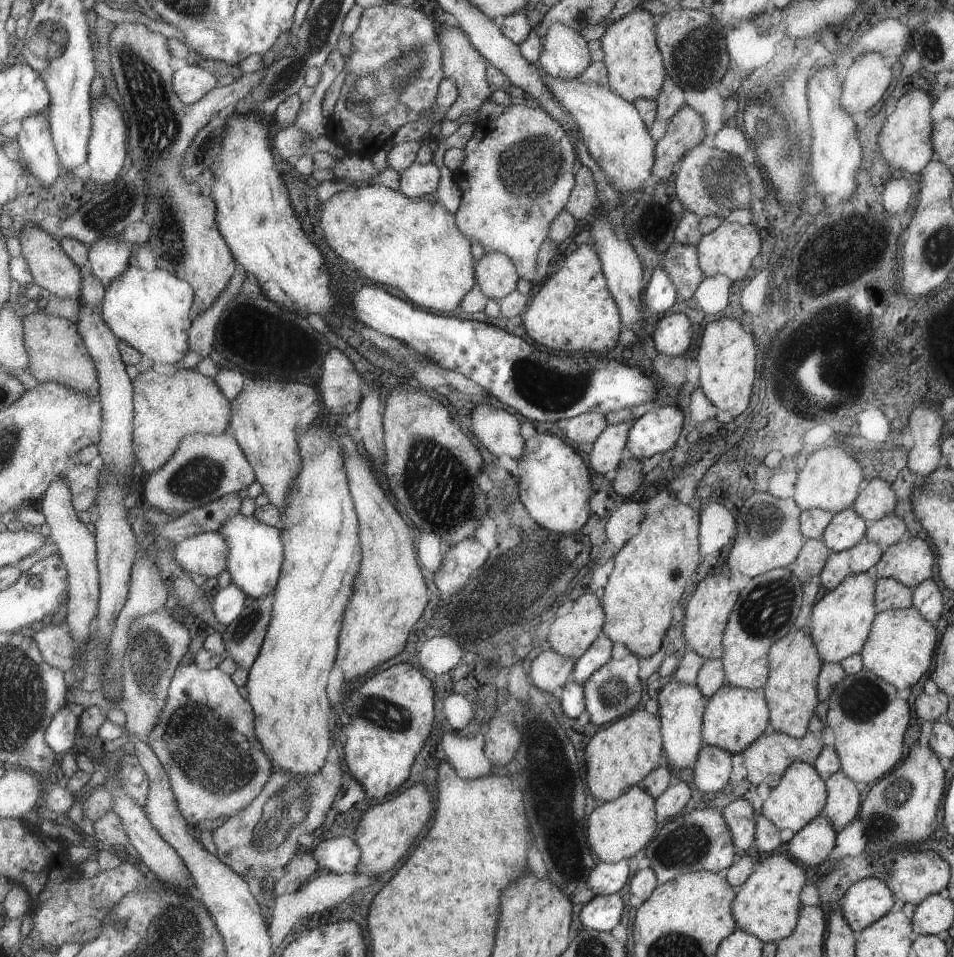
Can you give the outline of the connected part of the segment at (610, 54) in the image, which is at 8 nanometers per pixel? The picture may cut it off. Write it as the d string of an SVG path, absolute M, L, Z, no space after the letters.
M635 8L631 14L619 18L617 22L611 22L601 38L605 50L603 62L607 64L607 86L613 92L621 94L625 100L633 102L641 112L645 126L649 128L653 126L655 118L659 118L659 104L655 102L655 98L661 96L661 88L669 76L665 56L657 46L657 20L659 16L653 16L643 8Z

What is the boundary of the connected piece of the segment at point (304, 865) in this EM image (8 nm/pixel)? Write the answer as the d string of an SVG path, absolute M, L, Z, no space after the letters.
M303 852L303 854L297 854L289 864L287 864L287 868L285 868L285 874L283 874L283 878L281 880L277 880L275 882L275 896L289 896L289 894L295 894L295 892L299 892L301 888L303 888L303 884L307 882L307 880L311 880L313 878L313 874L319 870L321 866L319 866L319 862L315 860L315 856L313 854L307 854L307 852Z

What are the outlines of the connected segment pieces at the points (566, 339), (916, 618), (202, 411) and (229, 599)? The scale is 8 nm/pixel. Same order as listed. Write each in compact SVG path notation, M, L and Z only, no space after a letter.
M581 244L571 256L559 260L559 272L531 294L531 304L523 314L527 334L537 344L559 352L601 352L615 348L621 336L621 322L621 308L609 290L603 260L591 244Z
M917 608L879 612L873 618L869 638L859 652L859 656L863 660L863 668L873 672L877 678L885 680L887 684L891 684L897 690L909 688L929 668L933 648L935 648L935 642L937 642L935 632L937 632L935 626L931 622L927 622L919 614Z
M153 368L143 370L133 378L135 386L135 448L141 470L149 476L159 472L177 452L181 440L189 434L215 434L221 436L231 430L233 420L233 402L225 396L215 378L209 378L197 370L175 370L175 374L159 374Z
M231 580L227 588L217 590L215 600L213 600L213 610L215 610L215 616L219 622L223 622L225 626L231 626L243 614L243 610L249 606L249 602L251 600L249 600L247 592Z

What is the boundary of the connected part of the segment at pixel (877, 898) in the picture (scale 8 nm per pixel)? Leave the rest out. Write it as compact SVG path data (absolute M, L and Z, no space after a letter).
M879 876L865 878L855 884L851 884L841 900L841 916L847 920L853 934L863 932L873 922L881 920L885 912L893 906L893 898L883 882L879 882Z

